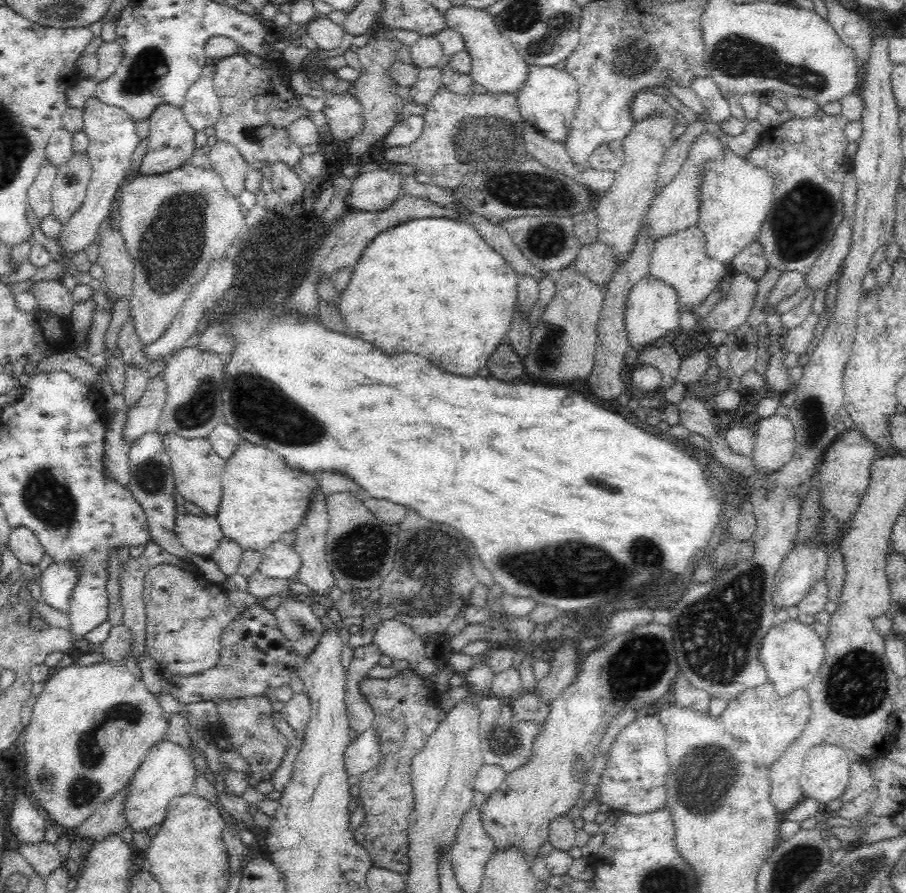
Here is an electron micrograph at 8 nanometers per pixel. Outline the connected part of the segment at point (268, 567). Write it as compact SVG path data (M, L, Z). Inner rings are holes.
M272 542L263 551L263 562L259 572L269 578L290 579L299 574L301 557L293 546L286 546L284 542Z

